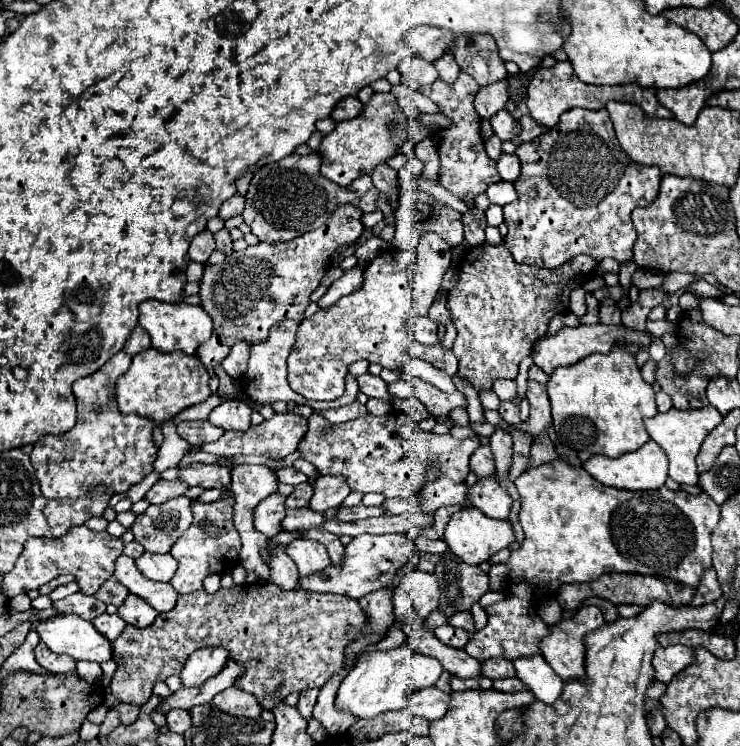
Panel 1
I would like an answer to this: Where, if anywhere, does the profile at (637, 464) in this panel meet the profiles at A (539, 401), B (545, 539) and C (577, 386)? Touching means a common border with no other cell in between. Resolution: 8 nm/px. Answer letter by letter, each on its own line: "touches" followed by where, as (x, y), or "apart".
A: apart
B: touches (617, 487)
C: touches (622, 454)

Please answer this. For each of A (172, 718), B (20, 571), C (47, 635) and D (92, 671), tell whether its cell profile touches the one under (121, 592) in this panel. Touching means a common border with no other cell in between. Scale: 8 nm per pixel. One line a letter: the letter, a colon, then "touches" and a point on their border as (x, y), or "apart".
A: apart
B: touches (101, 584)
C: apart
D: apart

